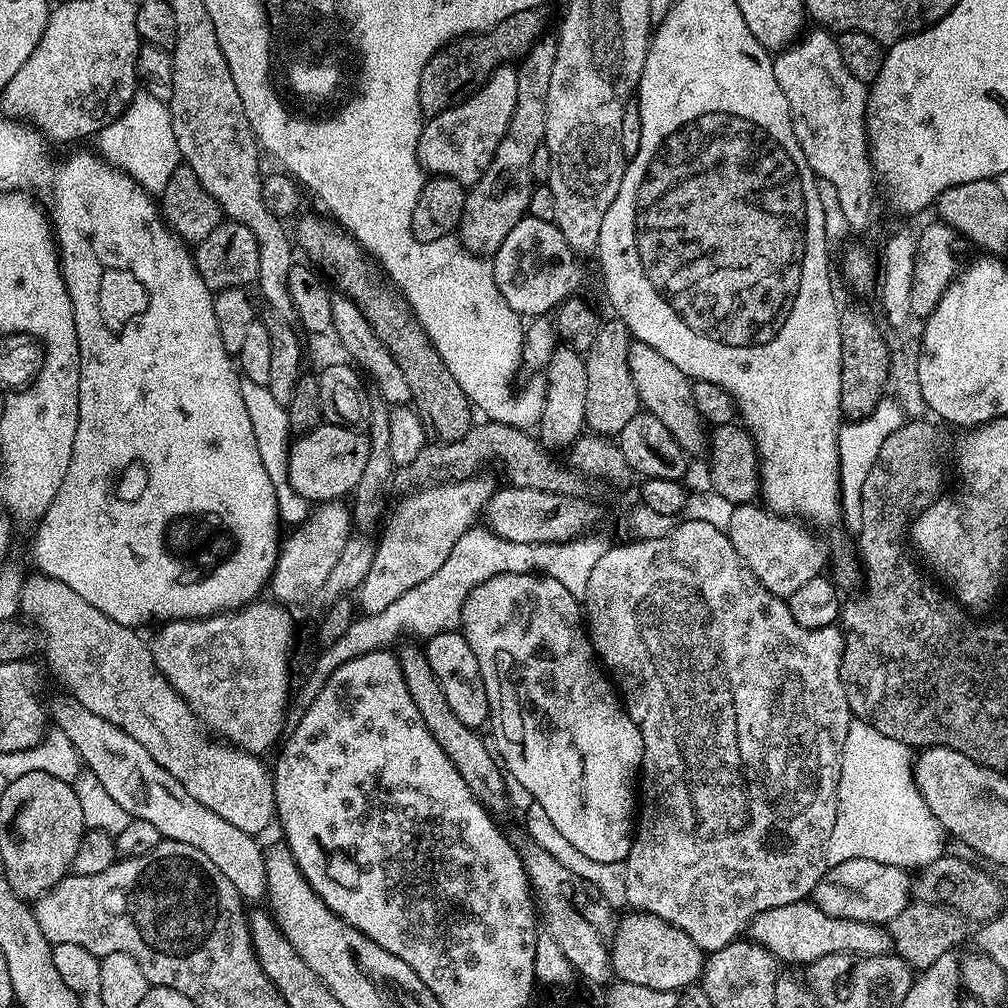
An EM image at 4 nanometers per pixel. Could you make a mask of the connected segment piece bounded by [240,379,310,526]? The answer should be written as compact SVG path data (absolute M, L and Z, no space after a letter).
M241 379L240 389L242 403L246 406L246 415L250 418L250 426L254 432L254 442L258 446L258 455L262 458L262 466L266 466L266 474L270 474L270 482L276 488L281 521L285 525L300 526L310 515L310 501L295 492L288 481L288 449L294 436L288 421L288 409L274 399L274 394L270 394L267 384Z

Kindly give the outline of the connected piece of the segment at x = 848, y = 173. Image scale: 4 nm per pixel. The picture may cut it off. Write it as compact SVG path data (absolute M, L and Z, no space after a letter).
M828 30L815 31L805 31L795 43L783 49L773 59L774 78L778 78L782 94L786 94L794 134L802 146L802 154L806 154L806 162L825 185L828 183L836 191L836 204L840 207L845 222L854 231L860 232L863 228L870 227L876 220L878 177L872 168L866 123L869 89L862 82L858 82L858 78L854 78L850 70L846 70L846 62L842 62L842 54L836 45L836 36Z

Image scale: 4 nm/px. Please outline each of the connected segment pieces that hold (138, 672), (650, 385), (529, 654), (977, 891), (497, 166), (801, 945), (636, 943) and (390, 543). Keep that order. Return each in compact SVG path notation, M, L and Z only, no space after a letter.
M43 574L29 575L21 586L19 611L31 623L35 624L42 633L42 652L48 655L48 660L52 663L54 671L60 675L60 680L65 684L67 691L78 702L82 702L82 706L86 706L86 710L90 710L90 714L98 714L98 718L106 718L106 722L110 722L114 726L118 726L126 734L130 734L130 738L134 738L134 742L139 742L141 746L146 746L146 750L150 754L150 758L154 758L154 762L158 762L158 766L162 766L162 770L166 770L175 780L182 782L182 786L186 790L186 794L190 794L190 798L194 798L198 802L202 802L202 806L206 806L206 810L214 810L214 814L218 814L218 818L226 818L226 822L230 822L230 826L238 826L238 830L243 832L251 832L253 834L261 834L267 830L271 824L277 819L276 815L276 791L272 785L274 779L273 773L263 764L259 755L243 752L227 742L221 742L219 739L210 738L210 733L204 727L201 717L197 716L192 707L186 700L178 694L178 690L174 690L174 686L156 669L156 663L152 657L152 650L147 639L143 640L137 629L127 628L118 622L114 622L106 614L102 614L102 610L98 610L94 606L90 606L90 602L86 602L86 598L81 598L79 594L74 594L74 590L70 590L68 586L62 582L58 582L54 578Z
M633 339L628 351L630 362L630 378L634 378L634 390L638 390L640 407L645 412L654 414L670 434L674 434L674 442L682 446L682 450L689 457L703 453L708 447L709 433L706 431L706 422L698 414L698 406L694 406L694 394L692 393L692 380L674 362L662 358L658 350L646 346L641 340Z
M507 572L506 574L498 574L494 578L490 578L486 582L482 582L474 588L466 598L466 602L462 606L462 618L460 619L462 631L466 642L470 646L470 650L474 650L474 658L478 658L478 670L482 670L482 682L486 682L486 698L488 699L488 710L490 713L491 723L496 723L496 744L495 747L500 750L498 759L503 767L510 770L510 774L514 774L514 778L518 778L518 782L522 782L522 786L526 786L526 790L530 790L534 803L542 806L542 810L546 810L546 814L550 817L550 822L554 826L554 830L558 830L558 834L562 834L562 838L566 838L566 842L570 842L570 846L575 846L577 850L582 850L582 854L586 854L586 858L594 858L594 862L614 862L615 864L623 864L627 860L630 850L632 849L632 837L634 835L634 821L638 816L638 773L641 771L644 763L644 747L642 746L642 734L638 730L638 726L630 718L630 714L625 709L621 697L618 695L617 689L614 687L611 679L606 675L605 669L602 667L596 651L592 648L592 642L586 635L586 624L582 619L582 604L570 594L570 590L566 590L566 586L562 586L562 582L558 582L554 578L543 575L538 572Z
M951 854L940 856L915 873L914 896L921 904L941 904L952 908L968 922L991 922L1006 908L1004 888L990 873L983 872L978 865Z
M541 35L532 47L519 57L515 65L518 78L518 98L514 102L514 114L510 118L508 132L502 138L492 159L492 165L482 174L477 184L467 189L458 235L460 241L476 256L495 257L506 242L506 234L524 219L534 181L530 174L530 162L534 150L544 143L546 130L546 94L550 90L550 73L554 70L556 36Z
M811 899L799 900L774 910L762 910L746 929L747 935L776 957L784 966L807 966L826 954L854 954L855 956L887 956L893 951L892 936L887 927L870 922L854 922L850 918L828 916Z
M635 910L627 913L629 916L621 915L616 925L616 937L612 940L612 974L617 981L633 984L634 986L650 986L650 990L688 990L699 981L706 953L678 926L666 922L649 912L638 912Z
M488 474L469 476L466 480L433 482L399 501L396 517L387 521L388 530L376 545L370 574L366 574L358 589L358 608L363 615L373 616L386 610L386 606L402 598L406 590L414 590L418 582L426 582L426 578L446 562L458 538L481 519L488 500L498 487L497 481L484 475Z

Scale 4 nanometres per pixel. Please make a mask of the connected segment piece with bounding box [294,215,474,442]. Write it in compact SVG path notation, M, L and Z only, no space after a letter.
M303 216L295 221L297 222L296 232L294 228L295 247L299 251L301 248L308 255L306 260L309 265L320 264L319 271L333 285L341 284L344 287L341 289L360 307L376 337L384 343L386 350L390 350L402 374L406 374L412 404L420 416L420 421L424 423L429 437L447 442L465 436L474 423L472 417L474 406L466 398L462 386L458 386L454 374L446 370L446 362L442 362L438 350L432 345L426 330L413 314L403 292L388 279L380 265L364 251L363 246L347 232L347 229L328 218L323 220L320 216Z

